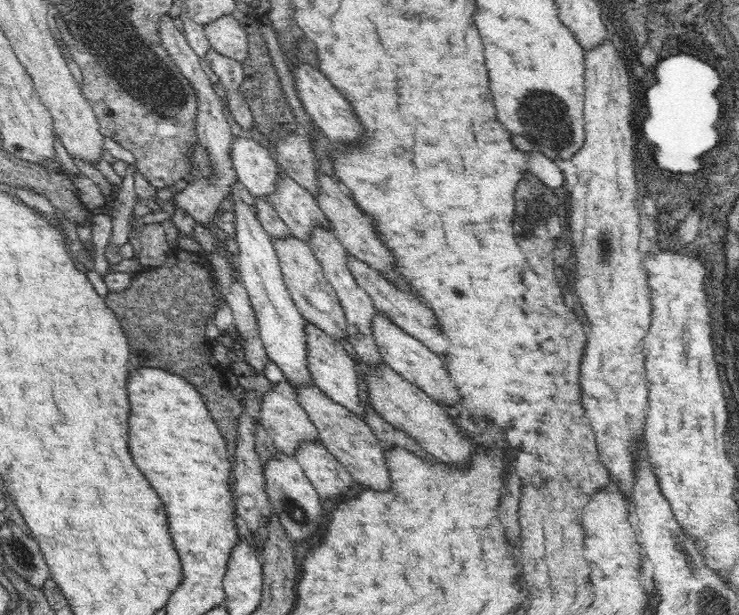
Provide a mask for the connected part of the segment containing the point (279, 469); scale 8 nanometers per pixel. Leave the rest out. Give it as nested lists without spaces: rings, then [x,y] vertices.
[[[279,452],[272,454],[263,465],[263,472],[265,492],[269,497],[274,516],[280,519],[280,523],[286,529],[287,534],[296,541],[314,536],[316,528],[322,522],[322,510],[331,508],[331,505],[322,501],[296,458],[288,457]]]

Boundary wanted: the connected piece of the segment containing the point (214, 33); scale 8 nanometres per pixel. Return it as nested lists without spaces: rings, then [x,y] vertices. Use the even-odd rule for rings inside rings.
[[[232,16],[218,18],[203,27],[210,46],[218,54],[243,62],[248,54],[248,38],[240,22]]]

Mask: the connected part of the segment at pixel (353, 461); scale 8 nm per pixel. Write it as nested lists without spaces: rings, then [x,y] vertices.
[[[315,383],[307,385],[306,388],[298,388],[295,393],[299,403],[317,428],[321,445],[337,458],[345,470],[348,470],[356,486],[360,486],[360,490],[368,490],[368,488],[370,490],[390,490],[392,482],[388,478],[387,462],[384,462],[386,460],[385,445],[377,440],[376,434],[371,432],[365,421],[357,414],[350,412],[345,406],[328,398]]]

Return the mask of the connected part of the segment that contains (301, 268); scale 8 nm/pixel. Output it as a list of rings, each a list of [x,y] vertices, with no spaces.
[[[293,234],[274,238],[273,246],[279,258],[279,265],[283,274],[283,281],[291,294],[298,310],[302,313],[306,322],[323,330],[334,340],[340,340],[347,336],[347,320],[341,304],[338,302],[334,288],[328,282],[323,273],[319,260],[315,257],[308,242]]]

